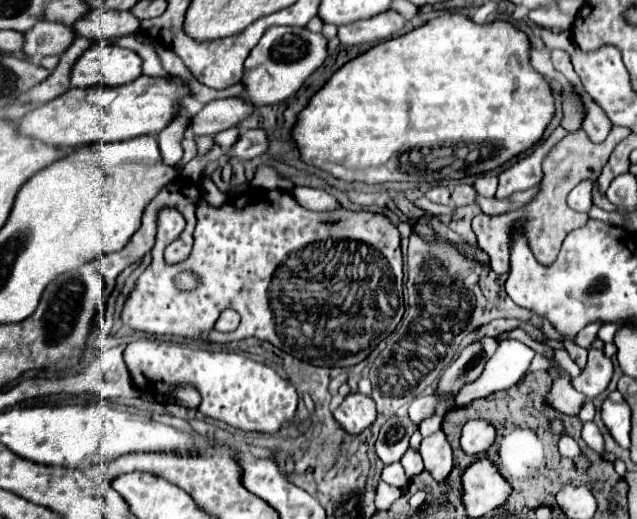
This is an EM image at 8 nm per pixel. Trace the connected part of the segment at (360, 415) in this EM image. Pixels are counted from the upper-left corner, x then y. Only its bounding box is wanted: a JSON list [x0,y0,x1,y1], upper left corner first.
[335,393,375,435]

